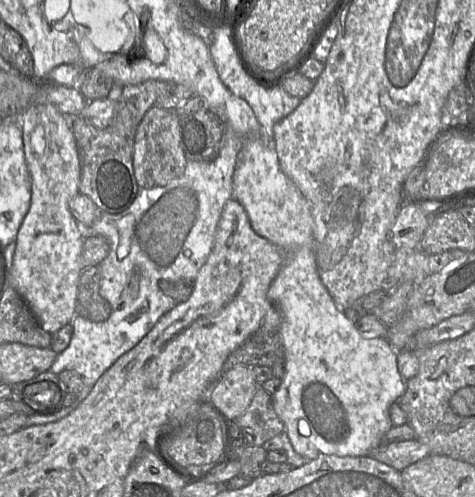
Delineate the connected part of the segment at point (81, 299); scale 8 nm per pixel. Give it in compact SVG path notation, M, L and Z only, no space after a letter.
M92 266L82 271L78 283L76 314L93 322L108 320L112 308L99 293L101 281L100 266Z

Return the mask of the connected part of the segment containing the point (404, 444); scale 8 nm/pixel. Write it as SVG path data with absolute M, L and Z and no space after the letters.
M407 440L381 444L368 456L385 463L399 472L431 454L430 448L419 441Z

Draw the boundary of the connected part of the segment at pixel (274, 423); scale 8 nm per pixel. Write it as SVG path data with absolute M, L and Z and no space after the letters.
M259 386L247 410L233 420L241 429L247 445L262 446L284 431L284 424L273 409L271 396Z

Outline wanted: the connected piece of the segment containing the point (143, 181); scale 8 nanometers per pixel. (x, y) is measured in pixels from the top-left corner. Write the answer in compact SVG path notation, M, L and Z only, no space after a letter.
M152 106L141 120L134 140L133 170L140 189L166 186L180 177L187 160L181 147L178 116L173 110Z

